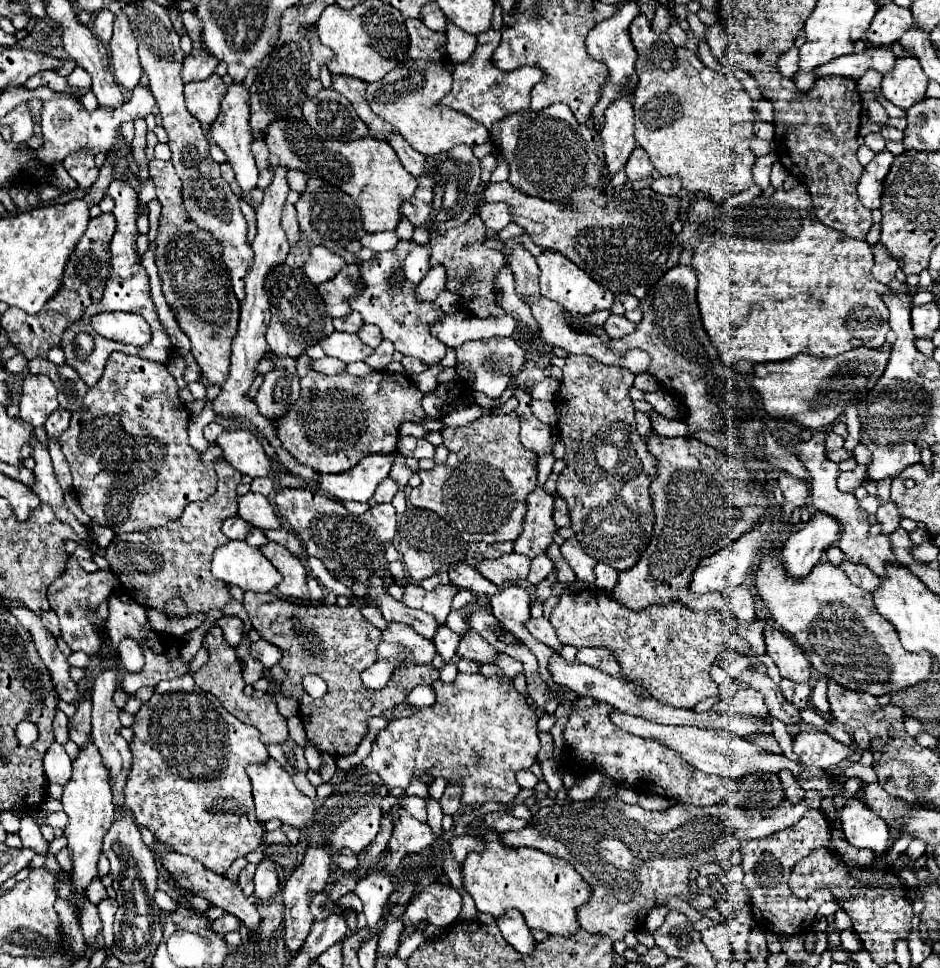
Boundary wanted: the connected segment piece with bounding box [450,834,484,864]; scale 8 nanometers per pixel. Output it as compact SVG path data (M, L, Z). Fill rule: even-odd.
M468 834L466 836L454 836L454 838L450 838L450 848L452 848L458 864L462 864L464 858L466 858L466 854L482 850L484 842L478 840L478 838L474 838L474 836L468 836Z

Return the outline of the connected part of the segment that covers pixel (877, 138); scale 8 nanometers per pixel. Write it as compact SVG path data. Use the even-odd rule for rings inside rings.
M878 132L878 134L868 134L866 138L864 138L864 144L872 150L872 152L882 152L884 150L884 138L882 138L882 134Z

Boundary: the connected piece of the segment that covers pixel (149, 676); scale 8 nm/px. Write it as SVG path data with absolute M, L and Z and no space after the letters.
M143 647L143 652L144 670L140 674L124 674L124 692L130 696L140 690L140 686L156 686L158 682L172 680L188 670L188 664L182 664L178 658L168 660L168 656L156 656L148 647Z

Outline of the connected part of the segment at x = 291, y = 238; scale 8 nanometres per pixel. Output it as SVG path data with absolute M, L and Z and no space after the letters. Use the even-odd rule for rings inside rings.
M286 204L282 210L282 228L288 236L288 242L296 242L298 238L298 220L296 220L296 208Z

